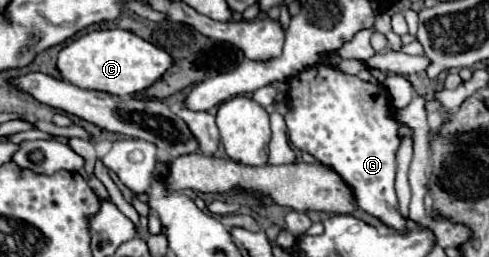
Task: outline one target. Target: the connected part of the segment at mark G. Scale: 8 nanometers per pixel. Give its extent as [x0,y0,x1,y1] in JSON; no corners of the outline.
[284,64,406,232]

